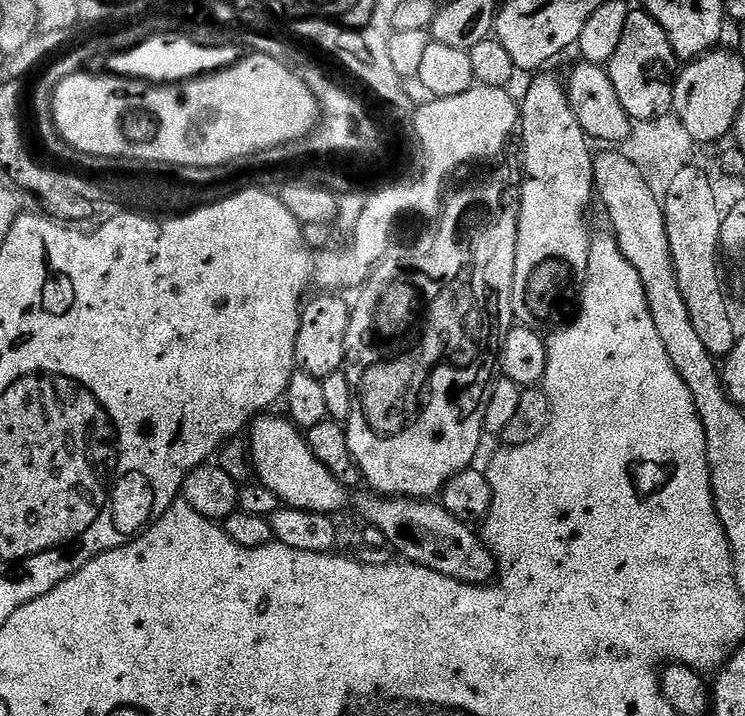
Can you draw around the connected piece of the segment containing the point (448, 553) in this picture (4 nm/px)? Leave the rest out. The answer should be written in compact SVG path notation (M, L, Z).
M372 498L376 500L368 500L364 504L365 521L369 525L382 530L382 534L388 539L389 545L397 553L400 552L405 561L409 564L417 564L423 568L434 570L438 574L442 574L451 580L458 580L462 584L478 584L488 586L493 583L494 577L497 575L496 559L492 557L492 552L488 549L487 544L479 535L474 533L473 525L463 524L458 518L454 518L454 514L450 514L450 510L446 510L444 505L439 502L427 500L410 500L407 498Z

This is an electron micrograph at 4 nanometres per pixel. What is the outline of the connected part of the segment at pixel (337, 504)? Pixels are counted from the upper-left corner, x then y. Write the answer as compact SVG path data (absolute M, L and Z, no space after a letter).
M264 414L251 425L250 455L254 476L278 494L281 505L307 512L337 514L348 504L349 489L310 450L305 433L283 415Z

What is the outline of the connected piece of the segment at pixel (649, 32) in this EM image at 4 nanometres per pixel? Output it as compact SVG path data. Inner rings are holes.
M629 11L626 30L622 30L622 42L618 42L618 50L606 65L606 71L610 82L614 82L614 90L618 90L618 102L622 102L633 122L653 122L673 111L673 83L678 75L678 57L666 30L662 30L658 21L647 12Z

